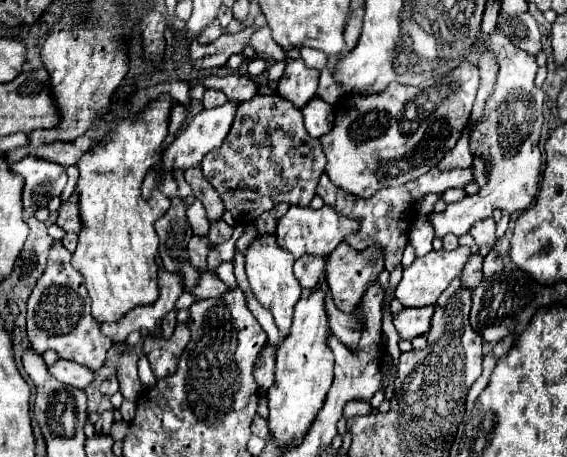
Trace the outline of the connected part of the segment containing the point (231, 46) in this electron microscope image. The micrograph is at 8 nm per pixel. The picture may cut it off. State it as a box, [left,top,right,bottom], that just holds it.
[191,28,257,68]

